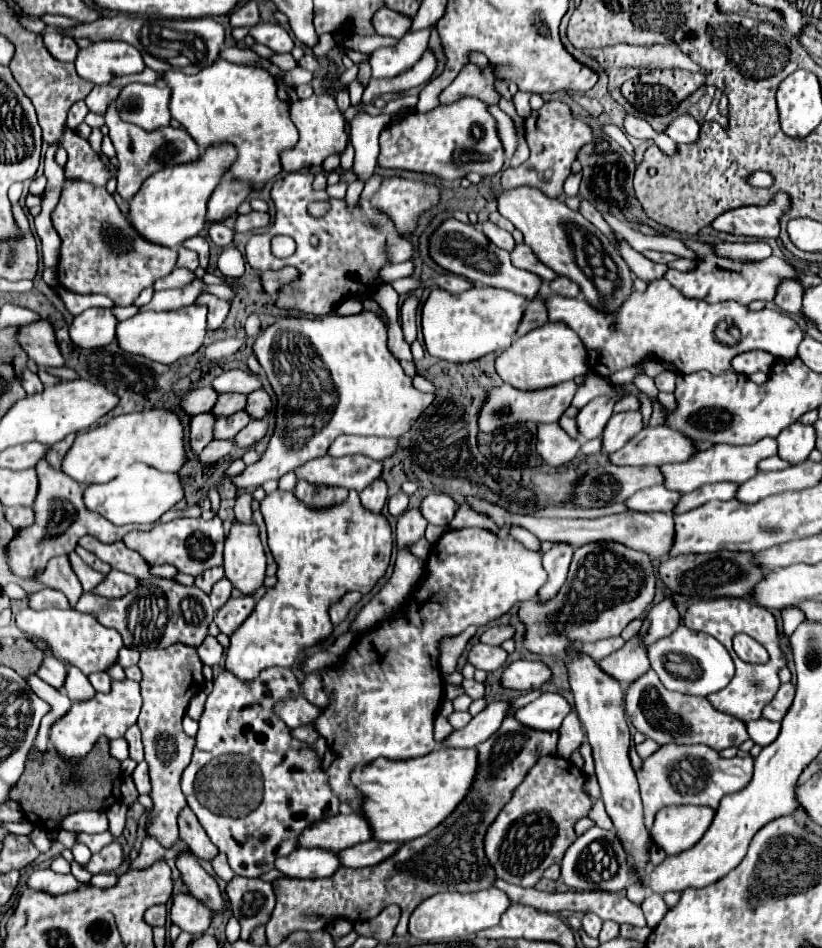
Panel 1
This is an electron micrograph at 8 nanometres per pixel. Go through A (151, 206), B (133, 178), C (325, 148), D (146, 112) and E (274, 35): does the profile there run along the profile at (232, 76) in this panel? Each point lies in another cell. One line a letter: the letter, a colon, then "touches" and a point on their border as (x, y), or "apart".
A: touches (229, 142)
B: touches (192, 137)
C: touches (296, 139)
D: touches (170, 97)
E: apart

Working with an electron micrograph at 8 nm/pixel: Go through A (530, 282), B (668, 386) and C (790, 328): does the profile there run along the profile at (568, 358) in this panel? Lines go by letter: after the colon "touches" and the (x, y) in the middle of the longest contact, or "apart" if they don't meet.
A: apart
B: apart
C: touches (577, 336)

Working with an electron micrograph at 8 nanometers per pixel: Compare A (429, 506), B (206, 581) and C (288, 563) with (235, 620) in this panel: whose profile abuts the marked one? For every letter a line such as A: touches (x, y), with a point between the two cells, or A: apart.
A: apart
B: apart
C: touches (243, 621)

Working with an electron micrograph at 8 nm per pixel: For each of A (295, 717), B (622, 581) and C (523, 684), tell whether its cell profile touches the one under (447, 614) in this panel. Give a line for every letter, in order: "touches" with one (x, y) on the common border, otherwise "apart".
A: touches (316, 716)
B: touches (526, 600)
C: apart

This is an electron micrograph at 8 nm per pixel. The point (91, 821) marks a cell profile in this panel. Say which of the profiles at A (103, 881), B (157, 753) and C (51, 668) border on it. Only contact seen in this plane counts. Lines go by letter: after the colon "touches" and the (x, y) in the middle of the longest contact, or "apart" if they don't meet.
A: apart
B: apart
C: apart

